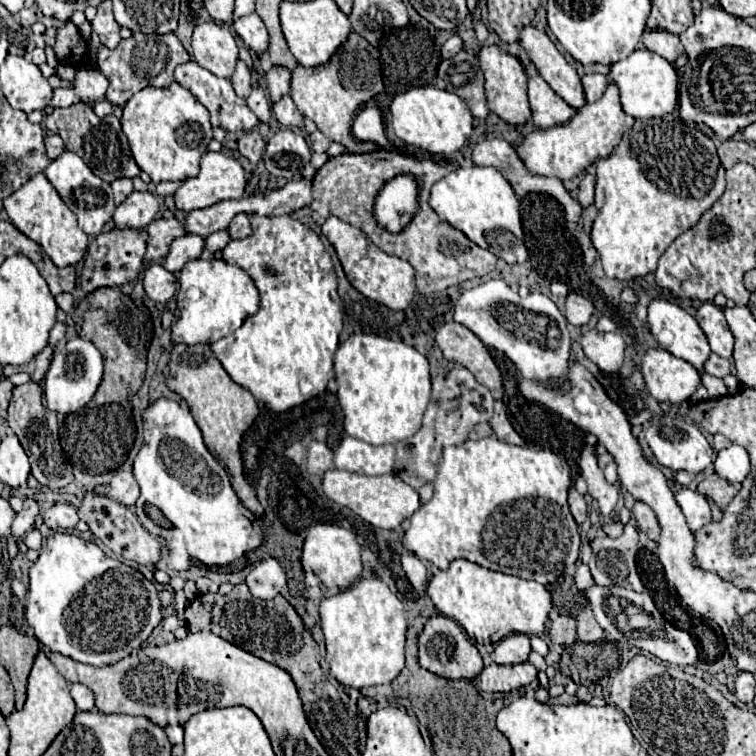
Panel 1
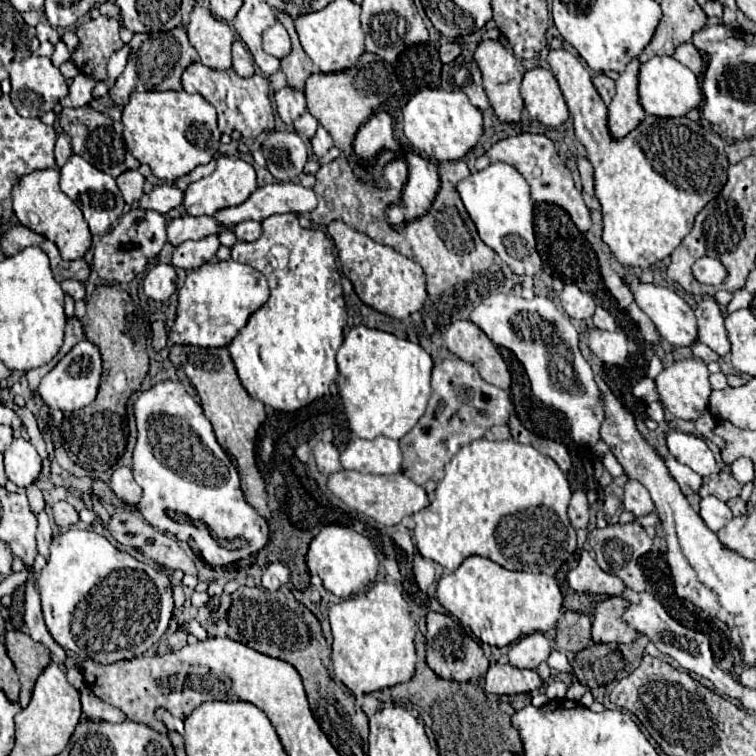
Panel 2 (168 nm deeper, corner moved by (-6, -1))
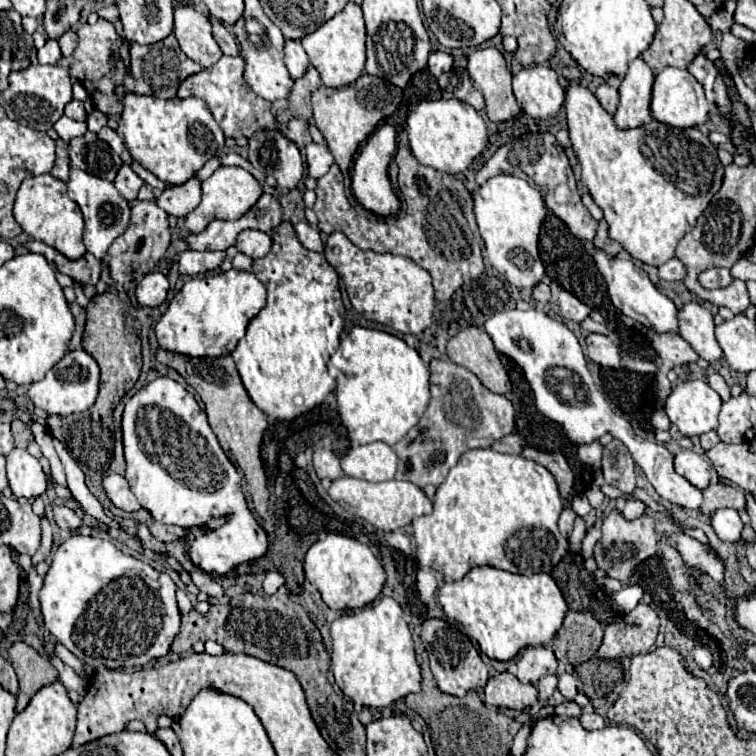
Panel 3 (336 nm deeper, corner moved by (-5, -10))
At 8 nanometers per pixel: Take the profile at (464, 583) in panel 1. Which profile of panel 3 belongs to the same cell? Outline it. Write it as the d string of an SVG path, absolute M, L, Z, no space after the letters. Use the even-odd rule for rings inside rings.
M488 565L470 569L460 581L444 583L438 601L446 617L458 621L478 641L480 651L496 661L512 659L522 647L548 643L568 611L562 591L548 573L526 577Z

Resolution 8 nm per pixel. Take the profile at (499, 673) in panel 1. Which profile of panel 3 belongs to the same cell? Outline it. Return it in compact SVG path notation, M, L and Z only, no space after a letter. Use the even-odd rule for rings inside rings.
M498 673L484 687L484 702L508 709L528 709L538 701L538 691L530 683L520 683L512 673Z

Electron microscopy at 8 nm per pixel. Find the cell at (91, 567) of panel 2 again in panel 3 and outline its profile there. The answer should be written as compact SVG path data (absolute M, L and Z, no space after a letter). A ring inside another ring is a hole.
M74 535L56 551L52 565L44 577L40 591L40 611L44 627L80 661L92 667L122 669L142 667L150 659L164 657L180 627L180 611L176 605L176 585L166 573L158 573L148 563L124 555L116 545L100 537Z

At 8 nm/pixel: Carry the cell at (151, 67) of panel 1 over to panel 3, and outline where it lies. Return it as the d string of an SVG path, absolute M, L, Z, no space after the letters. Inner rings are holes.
M168 35L160 43L152 43L152 45L134 43L130 47L130 57L132 57L132 61L130 61L128 79L124 79L124 83L120 87L116 87L116 95L136 93L136 95L156 95L160 99L174 99L180 83L186 77L202 71L202 67L196 61L188 59L184 55L184 51L180 51L180 45L176 43L174 35Z

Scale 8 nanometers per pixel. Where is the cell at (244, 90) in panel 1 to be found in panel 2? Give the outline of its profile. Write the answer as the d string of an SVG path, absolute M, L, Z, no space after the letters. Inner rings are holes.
M235 38L235 42L233 42L233 68L241 76L249 76L255 72L253 70L253 56L249 54L249 48L245 46L245 42L241 42L239 38Z

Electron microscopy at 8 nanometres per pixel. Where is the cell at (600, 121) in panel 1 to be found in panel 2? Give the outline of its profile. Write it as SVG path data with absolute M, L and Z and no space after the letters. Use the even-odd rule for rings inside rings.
M633 58L617 80L617 94L609 104L609 130L613 138L623 138L645 118L639 102L639 68L641 62Z

